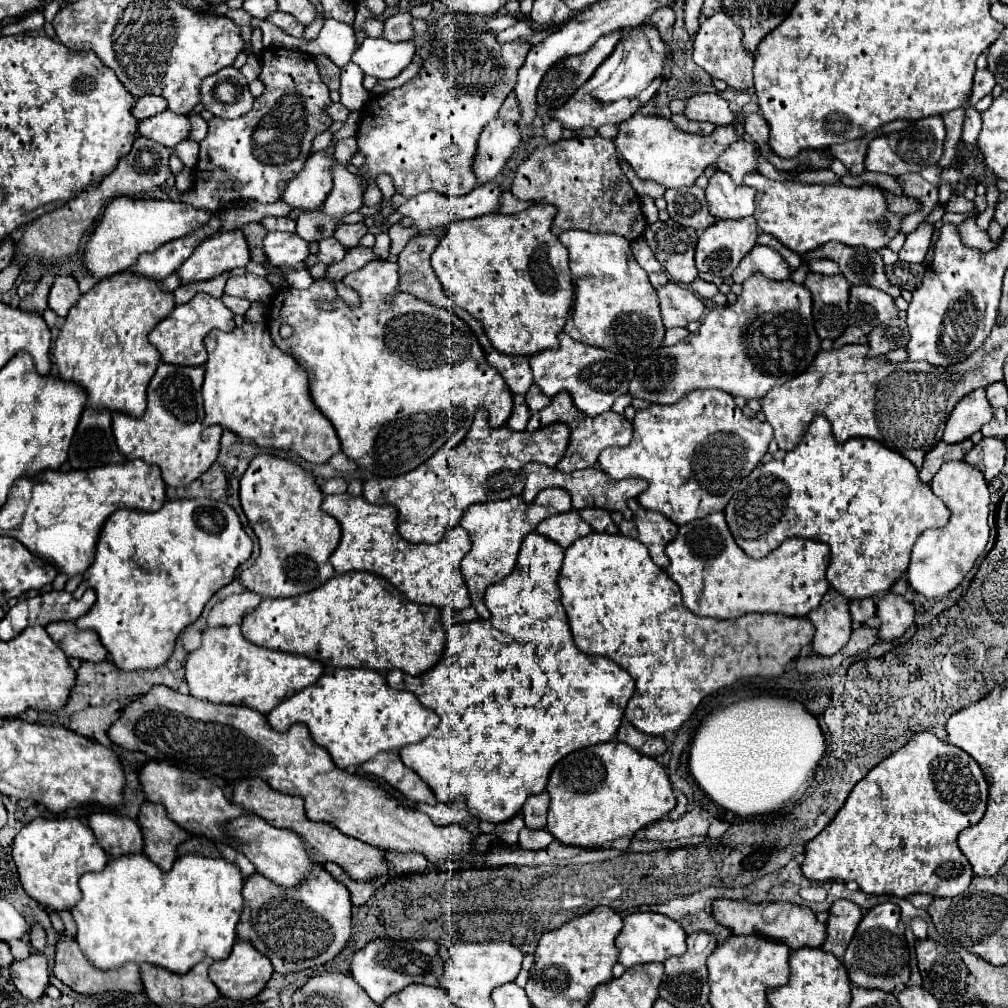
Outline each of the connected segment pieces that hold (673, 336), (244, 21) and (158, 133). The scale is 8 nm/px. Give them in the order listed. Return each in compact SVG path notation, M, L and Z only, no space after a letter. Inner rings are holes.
M667 329L663 343L665 343L665 345L675 345L675 343L679 343L681 339L685 339L687 335L689 335L687 329Z
M242 8L236 10L229 9L226 16L239 26L250 26L252 19L251 15Z
M163 111L149 119L139 121L139 135L163 143L165 147L175 147L189 135L189 119L171 111Z

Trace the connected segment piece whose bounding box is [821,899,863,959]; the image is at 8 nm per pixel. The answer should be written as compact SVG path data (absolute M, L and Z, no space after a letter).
M835 901L829 909L827 919L827 939L823 943L823 951L833 953L837 959L843 957L859 921L863 917L863 911L853 901Z

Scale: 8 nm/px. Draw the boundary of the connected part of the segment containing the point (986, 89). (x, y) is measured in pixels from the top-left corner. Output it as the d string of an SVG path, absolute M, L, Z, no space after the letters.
M989 69L977 71L975 73L975 81L973 81L973 91L971 91L971 97L969 97L969 103L967 105L975 105L979 99L983 99L985 95L989 95L993 87L995 87L993 73Z

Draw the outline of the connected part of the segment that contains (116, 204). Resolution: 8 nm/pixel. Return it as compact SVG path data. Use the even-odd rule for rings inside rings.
M119 197L107 205L101 223L91 235L85 249L85 265L95 279L103 279L129 269L141 253L151 253L163 243L189 235L191 231L203 227L213 217L211 211L191 207L189 203L175 201L153 201L153 199L129 199Z

